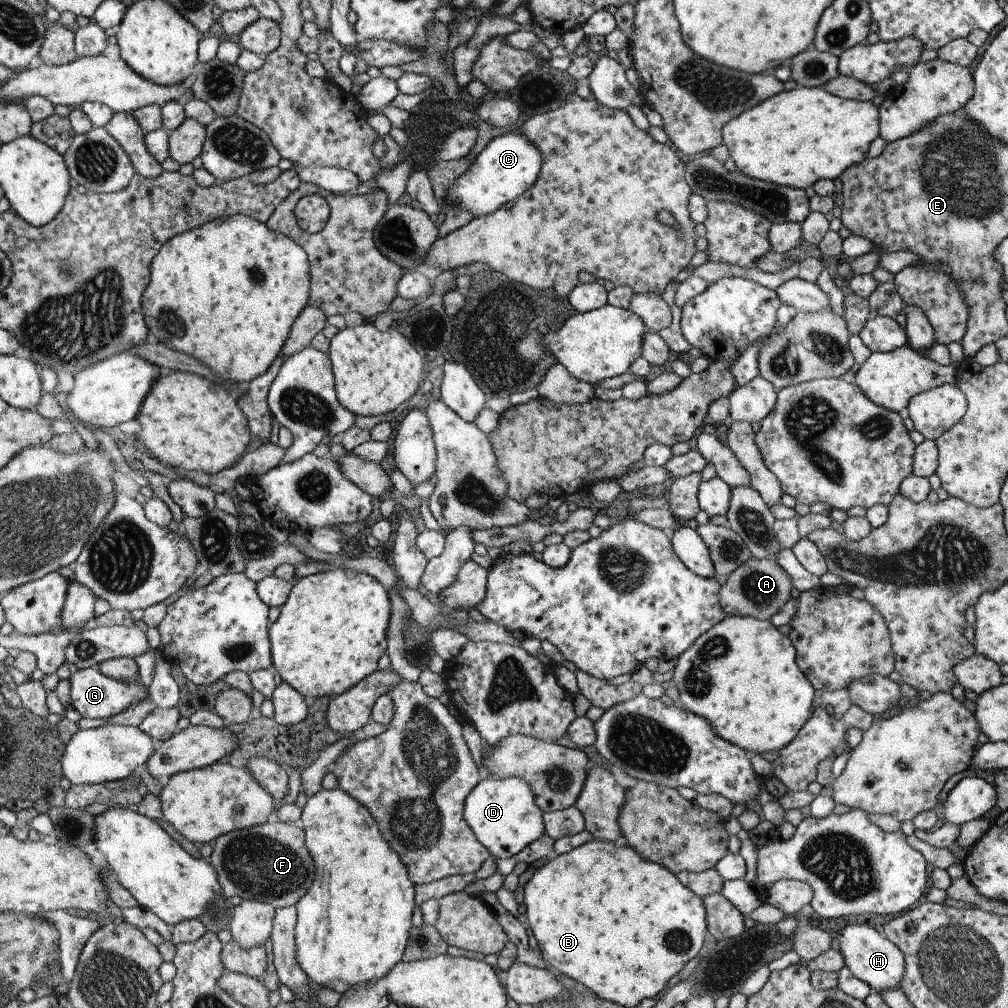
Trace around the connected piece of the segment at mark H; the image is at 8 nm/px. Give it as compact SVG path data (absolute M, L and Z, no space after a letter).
M867 923L844 925L834 938L835 946L841 950L845 965L854 976L869 984L872 990L881 994L884 989L898 988L905 971L905 958L902 951Z

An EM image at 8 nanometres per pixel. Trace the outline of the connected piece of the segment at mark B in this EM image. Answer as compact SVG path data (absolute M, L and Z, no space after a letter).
M592 839L563 855L554 855L553 860L540 867L525 885L523 902L526 904L526 916L530 930L538 941L538 949L545 962L550 964L554 970L560 971L563 975L573 978L578 984L586 986L601 999L625 1007L636 1007L644 998L658 996L662 989L669 984L668 982L673 982L678 977L680 970L697 956L703 946L706 946L706 940L709 937L706 922L707 910L701 897L692 892L689 887L682 885L676 874L667 868L656 862L645 861L633 848L616 846L612 841Z

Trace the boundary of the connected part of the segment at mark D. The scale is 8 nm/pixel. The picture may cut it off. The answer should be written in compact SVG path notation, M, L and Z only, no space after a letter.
M483 776L481 781L472 789L472 792L465 798L463 817L468 826L473 830L476 838L487 848L494 857L510 858L516 856L530 843L536 842L544 833L545 826L543 812L537 807L532 789L527 782L518 777L495 779L490 776Z

